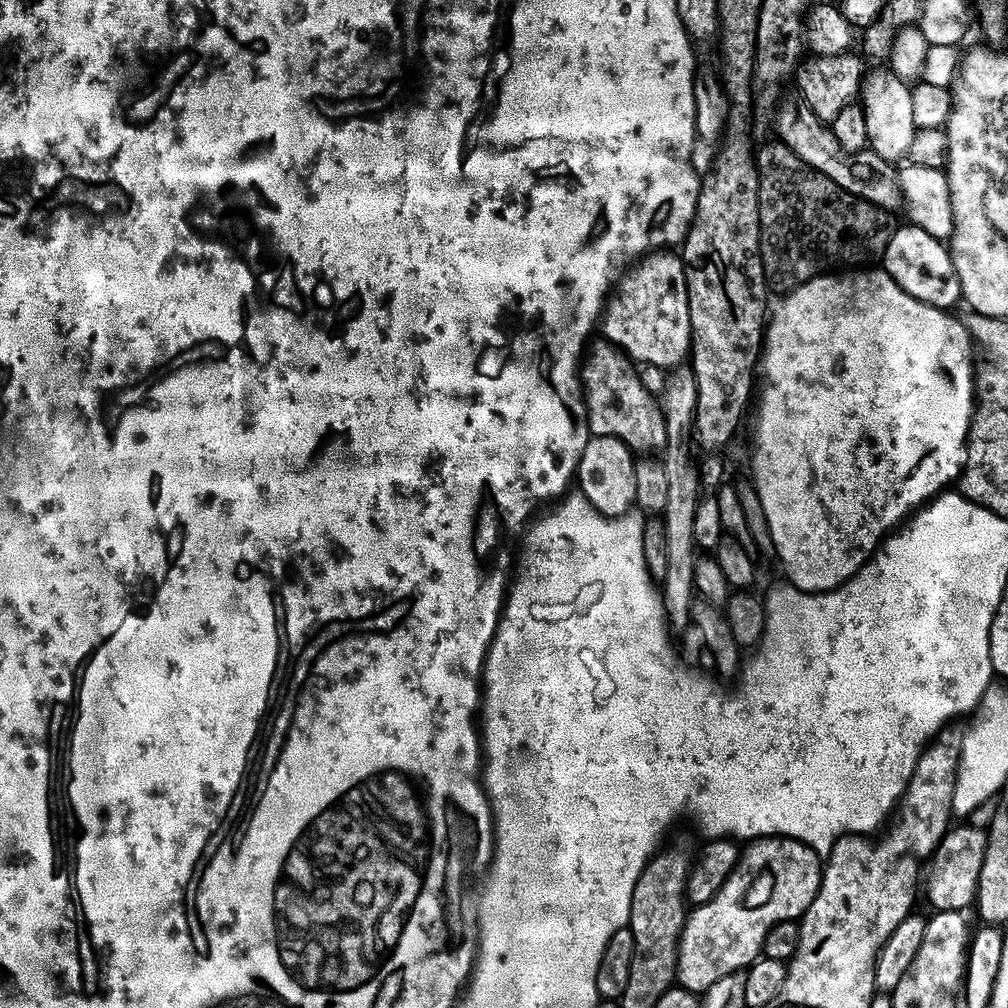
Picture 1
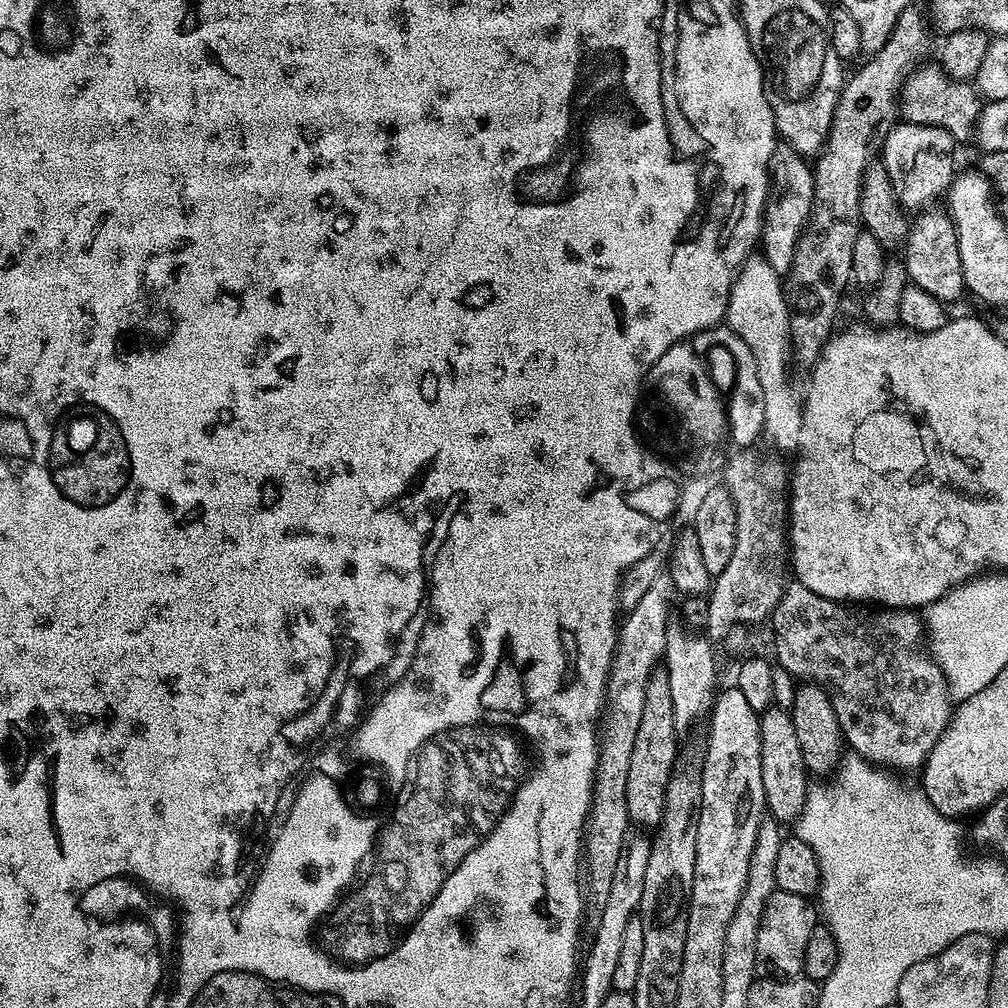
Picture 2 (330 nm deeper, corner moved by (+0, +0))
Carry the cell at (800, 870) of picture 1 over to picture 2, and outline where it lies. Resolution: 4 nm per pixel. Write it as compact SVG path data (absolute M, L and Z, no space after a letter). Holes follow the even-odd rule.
M776 891L766 902L766 910L762 914L762 926L758 930L758 946L756 947L757 969L769 968L769 973L780 978L795 978L804 970L806 942L810 942L810 934L814 934L818 923L818 908L809 897Z

